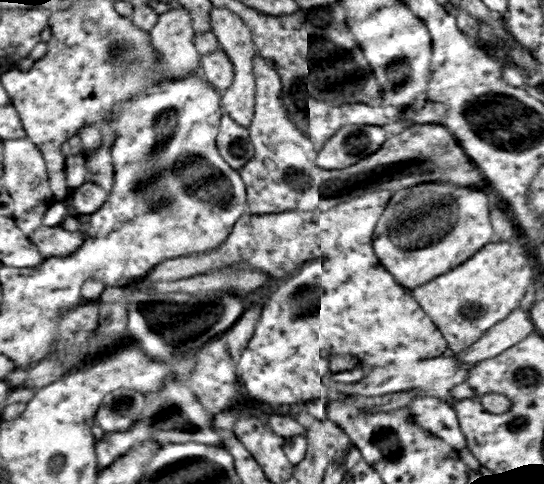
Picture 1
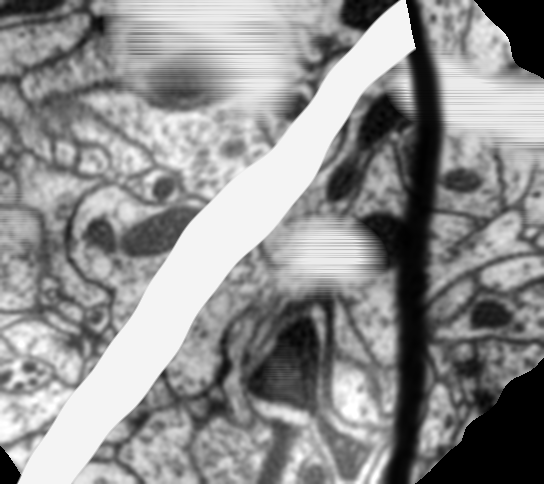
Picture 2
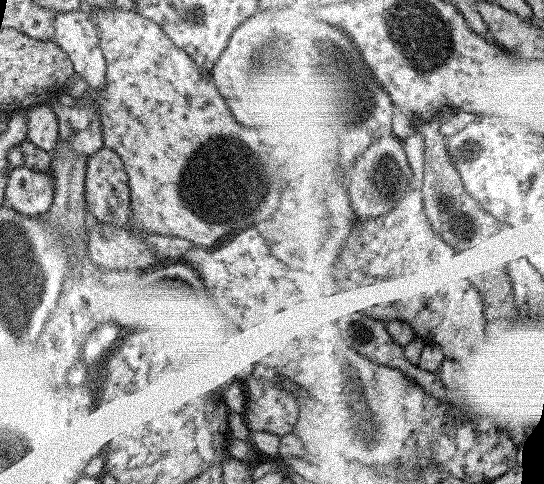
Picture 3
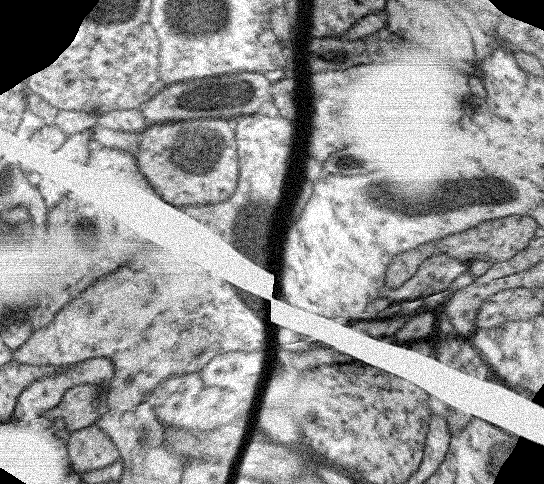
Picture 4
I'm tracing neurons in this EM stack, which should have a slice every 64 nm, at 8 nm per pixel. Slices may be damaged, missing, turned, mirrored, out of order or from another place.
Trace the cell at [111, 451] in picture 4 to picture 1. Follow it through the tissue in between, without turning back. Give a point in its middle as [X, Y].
[311, 472]

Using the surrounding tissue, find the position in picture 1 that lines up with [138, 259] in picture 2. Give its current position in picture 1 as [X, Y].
[163, 182]

